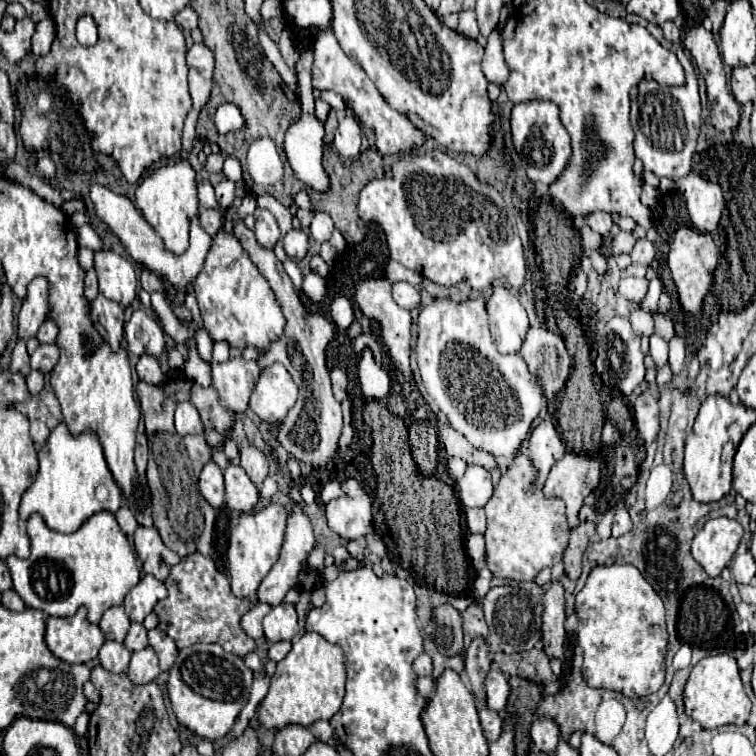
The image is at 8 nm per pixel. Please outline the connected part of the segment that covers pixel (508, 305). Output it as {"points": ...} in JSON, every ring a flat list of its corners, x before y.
{"points":[[493,286,487,300,491,336,501,354,517,354,525,342,529,328,527,312,519,298,505,286]]}

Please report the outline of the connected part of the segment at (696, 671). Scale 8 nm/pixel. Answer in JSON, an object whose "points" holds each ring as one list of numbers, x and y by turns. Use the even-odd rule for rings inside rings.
{"points":[[717,654,717,656,707,656,699,660,691,670,691,676,683,692,683,700,685,700,685,712,707,730,713,730,725,724,741,726,747,722,751,712,751,700,743,690,739,666,735,658,729,654]]}

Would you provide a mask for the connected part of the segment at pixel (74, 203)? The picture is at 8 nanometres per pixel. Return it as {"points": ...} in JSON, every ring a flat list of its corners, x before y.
{"points":[[72,199,64,200,60,209,70,217,76,211,88,210,88,207,89,205,84,200]]}

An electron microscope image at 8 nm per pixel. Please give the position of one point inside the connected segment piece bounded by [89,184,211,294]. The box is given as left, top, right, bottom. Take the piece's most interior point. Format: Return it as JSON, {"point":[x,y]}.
{"point":[138,238]}

